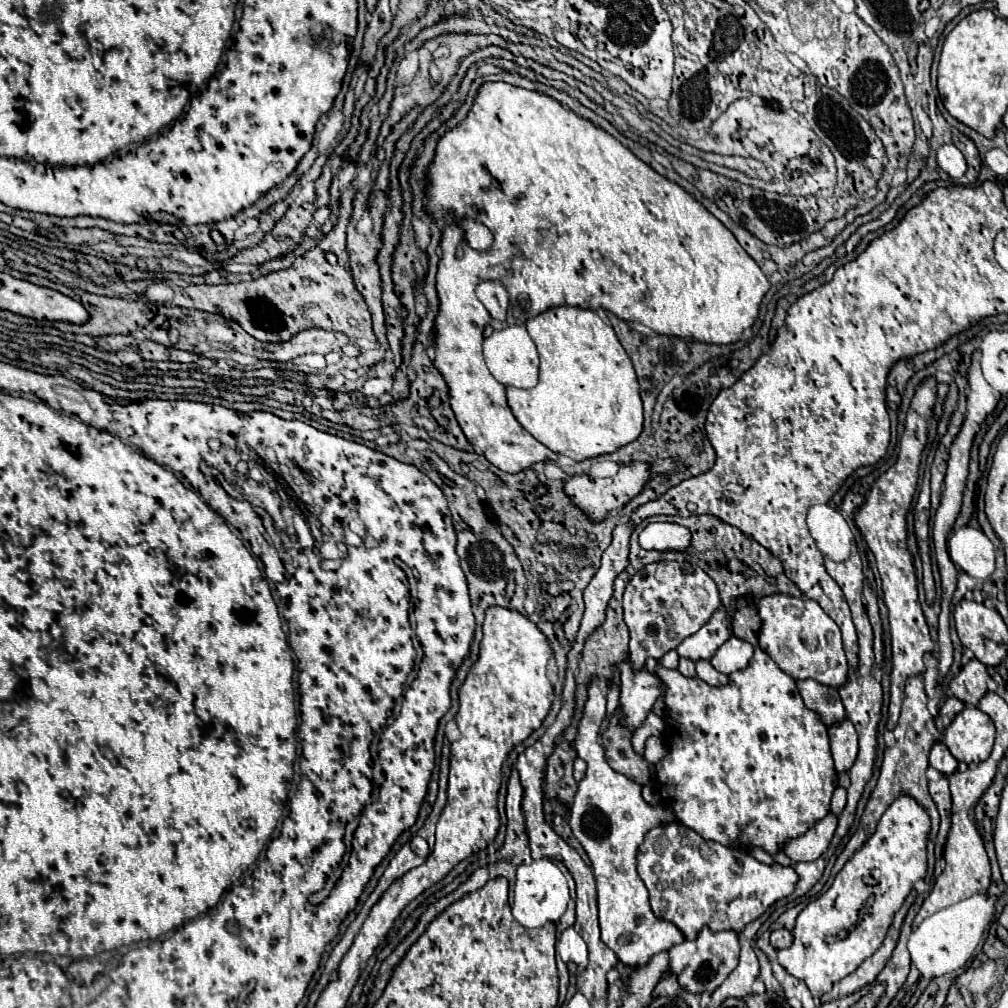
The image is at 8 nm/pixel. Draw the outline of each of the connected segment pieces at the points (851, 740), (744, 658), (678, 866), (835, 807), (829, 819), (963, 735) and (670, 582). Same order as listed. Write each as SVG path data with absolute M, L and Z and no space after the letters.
M844 718L842 722L830 724L828 734L830 734L830 748L836 772L848 772L858 754L858 736L854 724L848 718Z
M732 636L732 640L724 642L711 658L710 663L718 672L722 674L732 674L736 670L742 670L748 666L750 658L752 658L752 650L754 646L746 640L740 640L736 636Z
M680 822L650 828L636 860L638 876L650 894L652 914L658 920L672 922L686 940L696 940L704 926L712 932L734 930L742 934L746 924L762 916L776 900L792 894L796 886L796 872L790 866L766 866L748 852L704 840Z
M838 786L836 792L834 792L834 796L832 796L832 814L838 816L842 812L844 804L846 804L846 790Z
M828 814L814 828L810 828L804 836L800 836L796 840L788 840L788 846L784 848L784 854L792 862L820 858L822 852L828 848L830 840L832 840L836 824L838 824L838 820L832 814Z
M964 708L944 732L946 746L958 762L980 764L994 746L994 722L978 708Z
M652 562L632 576L624 590L624 622L630 630L630 660L636 668L644 668L648 658L660 660L668 650L698 632L710 616L720 608L720 596L714 580L688 562Z

